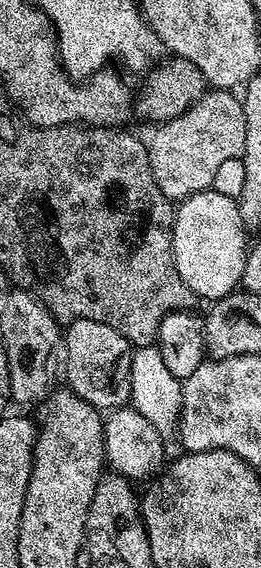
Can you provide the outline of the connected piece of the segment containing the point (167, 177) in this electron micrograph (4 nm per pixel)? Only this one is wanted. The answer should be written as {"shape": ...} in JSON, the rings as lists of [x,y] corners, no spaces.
{"shape":[[[208,90],[203,97],[189,110],[185,110],[177,118],[160,123],[155,137],[149,140],[149,162],[153,170],[153,178],[167,199],[182,202],[187,197],[206,192],[210,189],[217,170],[228,158],[240,158],[243,154],[243,101],[231,90]]]}

